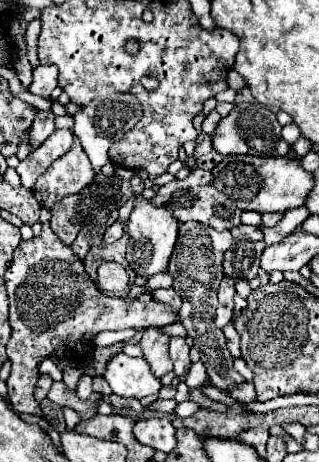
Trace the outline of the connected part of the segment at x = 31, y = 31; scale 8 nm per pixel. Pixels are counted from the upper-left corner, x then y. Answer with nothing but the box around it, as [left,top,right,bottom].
[27,18,41,68]

